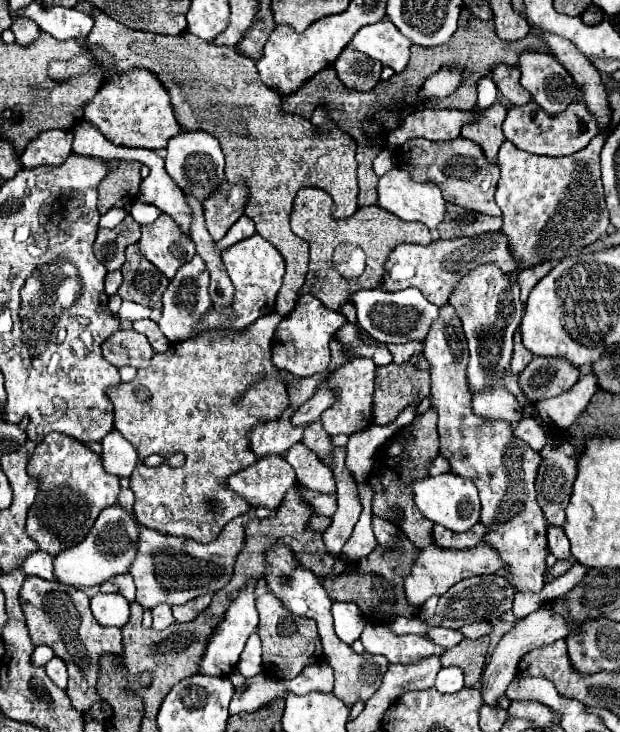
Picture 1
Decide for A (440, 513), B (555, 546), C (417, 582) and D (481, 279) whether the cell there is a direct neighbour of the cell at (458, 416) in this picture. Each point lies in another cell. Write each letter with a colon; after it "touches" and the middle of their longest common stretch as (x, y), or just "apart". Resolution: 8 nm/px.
A: touches (475, 486)
B: touches (546, 540)
C: touches (497, 552)
D: touches (466, 372)

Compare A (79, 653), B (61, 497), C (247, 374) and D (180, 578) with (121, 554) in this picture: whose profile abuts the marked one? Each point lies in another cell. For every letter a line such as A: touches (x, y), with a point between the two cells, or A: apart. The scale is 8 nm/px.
A: touches (66, 584)
B: touches (88, 530)
C: touches (135, 517)
D: touches (137, 549)

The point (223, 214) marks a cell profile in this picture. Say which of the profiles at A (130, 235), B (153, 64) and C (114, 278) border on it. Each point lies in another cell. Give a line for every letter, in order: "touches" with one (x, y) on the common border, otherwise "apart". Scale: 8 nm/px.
A: apart
B: touches (247, 190)
C: apart

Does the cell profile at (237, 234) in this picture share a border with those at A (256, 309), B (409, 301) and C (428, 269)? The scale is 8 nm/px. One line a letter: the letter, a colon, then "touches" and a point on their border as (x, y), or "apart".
A: touches (237, 241)
B: apart
C: apart

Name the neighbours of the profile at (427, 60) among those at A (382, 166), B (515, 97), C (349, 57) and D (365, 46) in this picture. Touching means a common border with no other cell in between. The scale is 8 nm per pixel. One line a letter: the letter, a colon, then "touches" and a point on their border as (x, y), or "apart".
A: touches (374, 160)
B: touches (503, 64)
C: touches (352, 88)
D: touches (408, 61)

